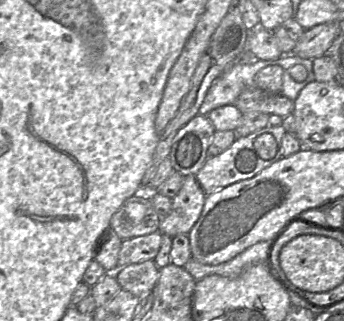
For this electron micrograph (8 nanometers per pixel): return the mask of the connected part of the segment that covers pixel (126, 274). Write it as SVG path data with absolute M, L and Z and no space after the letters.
M153 260L119 267L115 277L122 289L142 298L152 292L159 278L160 268Z

